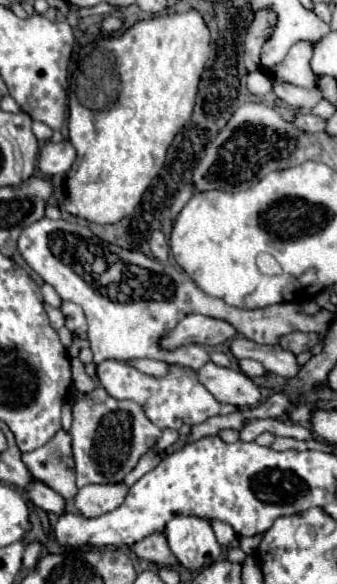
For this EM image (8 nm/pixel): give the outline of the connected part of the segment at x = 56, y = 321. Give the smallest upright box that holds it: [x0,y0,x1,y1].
[43,303,64,330]

